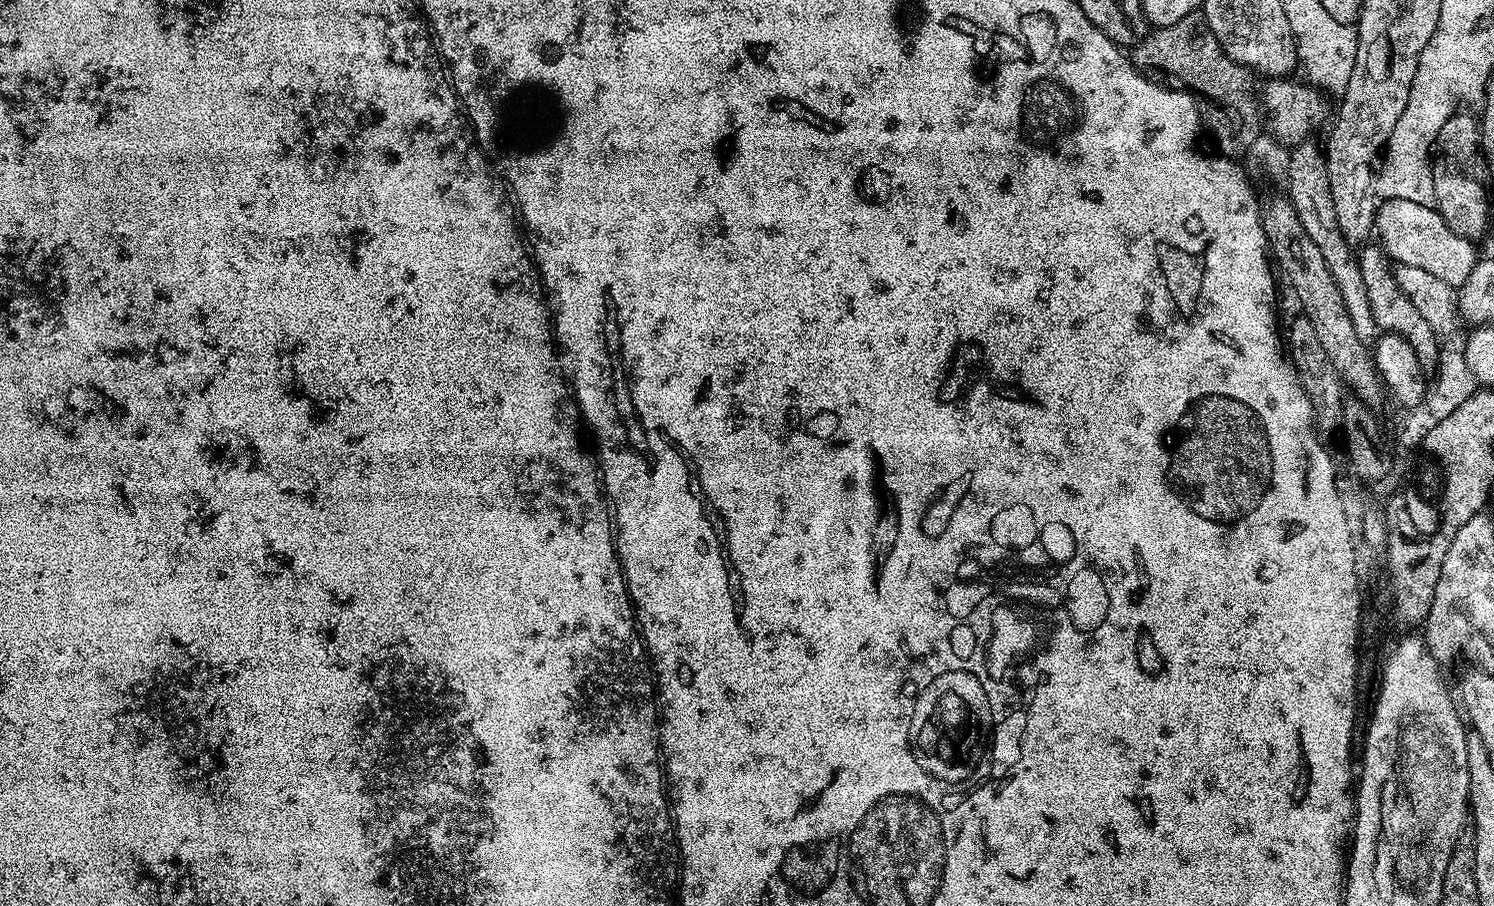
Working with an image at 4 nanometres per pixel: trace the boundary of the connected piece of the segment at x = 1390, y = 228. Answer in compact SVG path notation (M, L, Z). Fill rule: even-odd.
M1402 198L1384 200L1376 210L1374 232L1377 237L1380 235L1380 246L1396 264L1418 266L1418 270L1427 270L1453 286L1464 284L1470 278L1470 270L1474 270L1478 259L1477 245L1454 234L1432 204L1406 202Z

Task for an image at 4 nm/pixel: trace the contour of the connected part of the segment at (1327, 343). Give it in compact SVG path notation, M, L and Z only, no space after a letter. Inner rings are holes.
M1280 194L1262 208L1264 233L1268 239L1271 259L1275 267L1284 271L1290 287L1296 291L1300 299L1303 315L1314 322L1314 331L1322 341L1322 347L1330 362L1334 362L1334 370L1338 370L1341 380L1355 399L1361 400L1373 410L1380 410L1386 401L1386 390L1380 383L1380 375L1376 373L1376 365L1372 361L1369 347L1358 342L1358 334L1354 334L1354 322L1350 322L1350 314L1346 310L1346 302L1342 302L1342 290L1338 290L1338 282L1334 282L1334 274L1326 266L1326 258L1322 258L1322 250L1314 246L1310 234L1302 230L1302 222L1298 222L1298 214L1287 195Z

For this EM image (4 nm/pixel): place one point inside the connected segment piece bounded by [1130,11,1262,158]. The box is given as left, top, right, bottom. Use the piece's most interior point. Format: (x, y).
(1186, 50)

